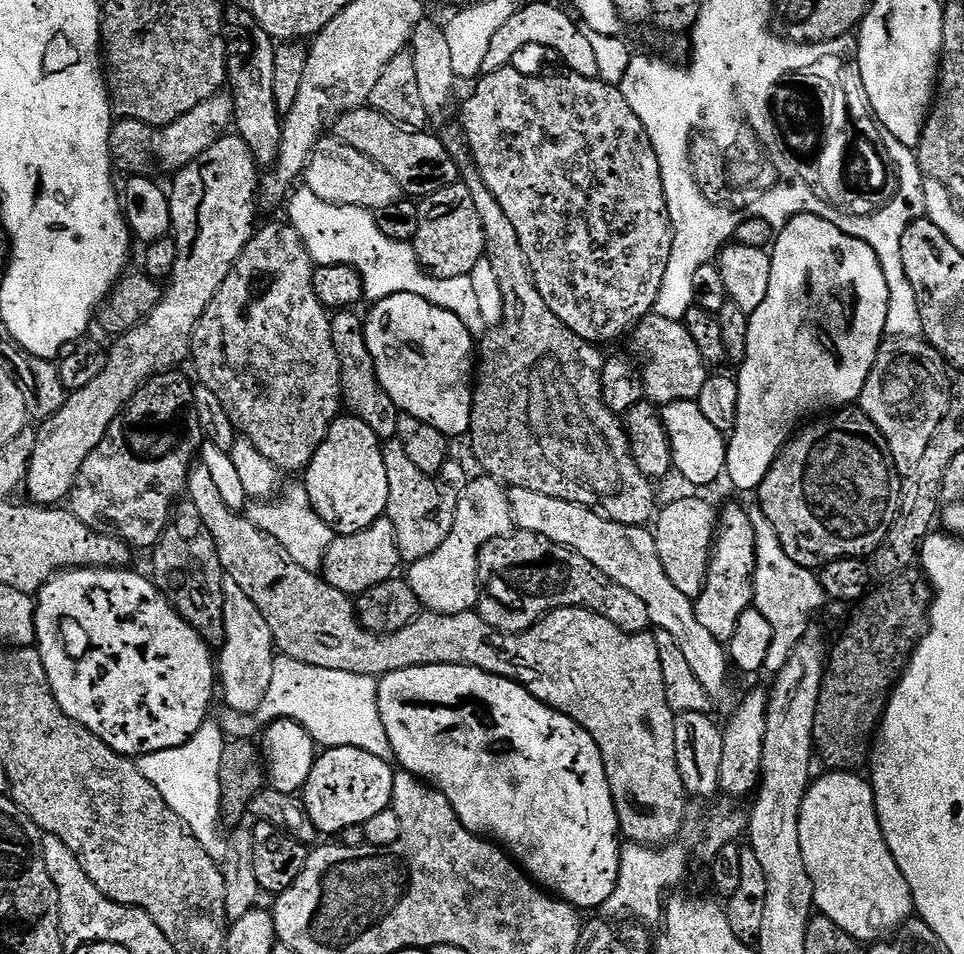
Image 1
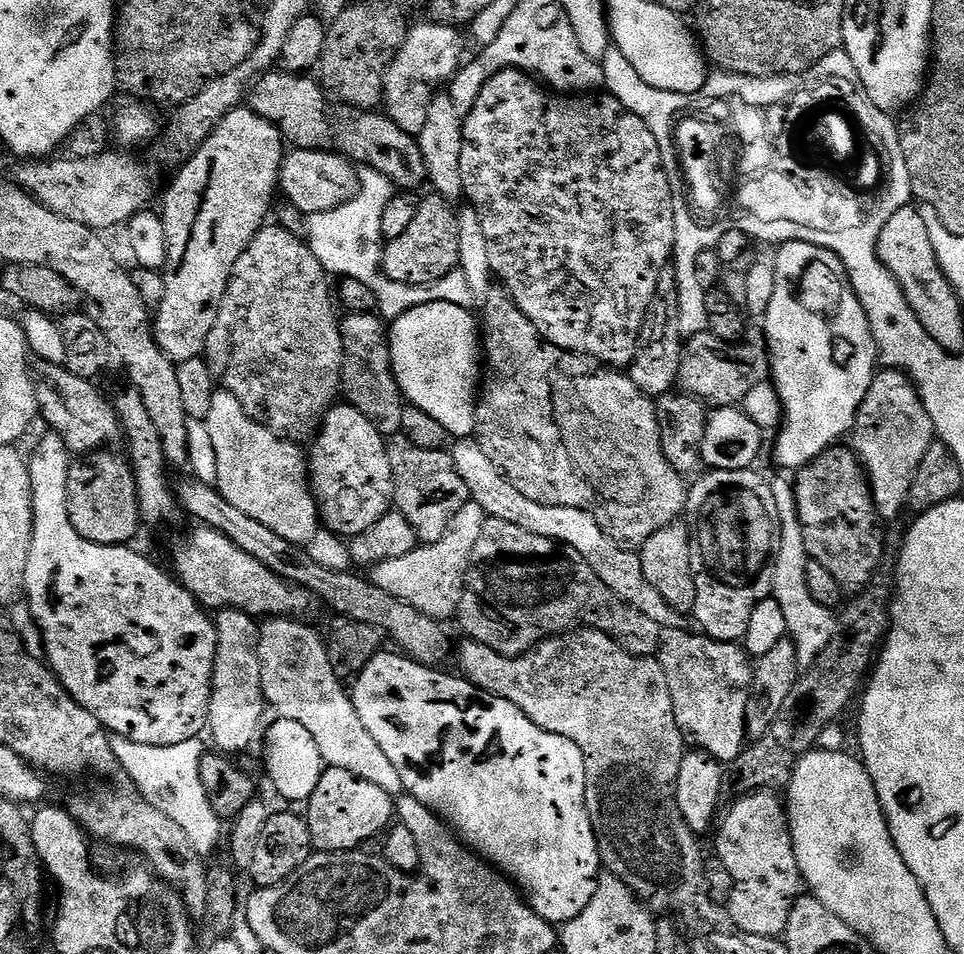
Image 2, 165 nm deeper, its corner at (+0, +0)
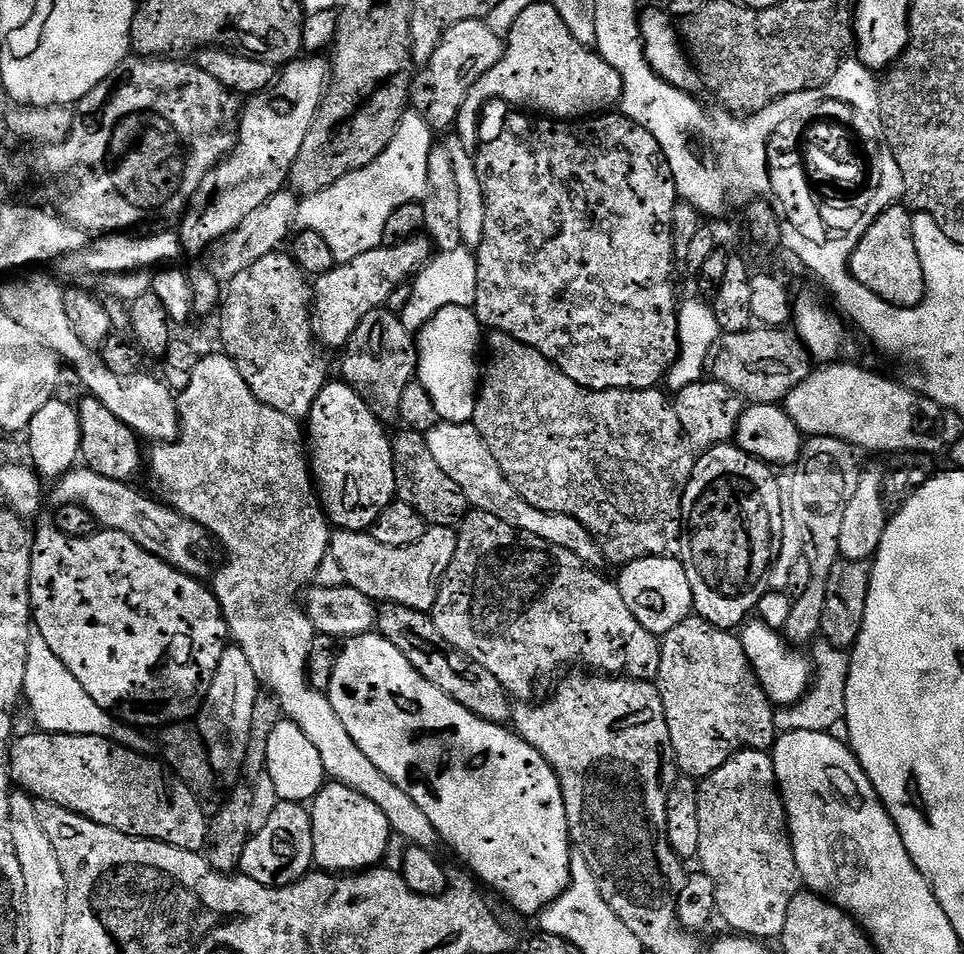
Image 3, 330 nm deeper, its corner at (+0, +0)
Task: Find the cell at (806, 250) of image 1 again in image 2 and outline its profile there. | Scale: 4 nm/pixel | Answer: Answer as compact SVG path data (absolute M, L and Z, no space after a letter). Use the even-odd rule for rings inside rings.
M790 241L779 245L775 252L774 298L762 324L768 339L770 380L776 386L782 409L782 423L774 436L776 460L784 468L799 470L855 429L856 415L866 398L866 390L870 390L878 357L866 310L862 310L862 302L854 294L843 262L830 250L808 241Z

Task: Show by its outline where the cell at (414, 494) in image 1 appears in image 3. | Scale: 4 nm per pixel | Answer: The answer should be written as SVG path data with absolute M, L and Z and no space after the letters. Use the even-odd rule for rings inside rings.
M400 430L392 440L392 461L397 497L414 506L414 510L418 510L429 525L452 526L464 519L470 508L466 494L462 494L462 486L448 477L442 466L438 466L434 454L430 454L425 433Z

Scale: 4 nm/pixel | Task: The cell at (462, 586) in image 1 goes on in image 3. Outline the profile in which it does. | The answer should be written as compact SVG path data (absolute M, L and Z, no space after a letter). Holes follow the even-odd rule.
M432 526L414 546L382 546L368 532L336 530L330 536L330 554L338 558L347 587L362 590L374 602L401 604L419 612L431 613L438 598L440 579L446 574L456 549L457 529Z

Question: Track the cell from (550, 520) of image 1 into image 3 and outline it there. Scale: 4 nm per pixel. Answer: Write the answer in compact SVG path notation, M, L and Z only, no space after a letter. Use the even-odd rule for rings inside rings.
M441 422L435 424L426 433L426 439L430 446L430 454L434 454L438 466L442 466L442 470L448 477L454 478L454 482L458 482L458 486L462 486L462 494L466 494L469 505L475 511L494 514L494 518L498 518L526 534L534 534L554 546L562 546L562 550L570 550L570 554L577 556L583 564L600 566L605 563L600 545L585 530L582 522L578 522L566 514L538 510L534 506L530 506L530 502L526 502L526 498L522 498L518 494L518 490L514 490L514 486L510 486L510 482L502 474L494 454L490 454L486 442L478 434L475 424Z

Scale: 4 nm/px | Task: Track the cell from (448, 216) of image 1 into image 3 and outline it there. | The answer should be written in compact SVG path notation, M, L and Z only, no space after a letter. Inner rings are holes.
M417 234L401 244L389 244L358 254L358 258L337 263L326 274L315 277L312 326L317 341L328 350L347 348L354 330L358 330L358 322L362 322L362 318L366 318L366 314L374 309L385 307L396 288L404 283L405 287L417 272L424 269L433 255L432 241L427 235Z

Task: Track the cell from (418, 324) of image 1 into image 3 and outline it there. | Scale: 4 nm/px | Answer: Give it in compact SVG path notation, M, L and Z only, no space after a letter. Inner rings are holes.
M446 306L420 328L415 341L415 379L426 386L426 394L434 398L434 410L438 410L441 421L445 424L469 423L482 383L482 364L476 361L480 352L482 356L482 325L475 311L462 306Z

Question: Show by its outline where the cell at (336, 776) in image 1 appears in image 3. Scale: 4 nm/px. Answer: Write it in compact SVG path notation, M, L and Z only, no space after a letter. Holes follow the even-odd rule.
M335 782L324 787L310 802L314 854L312 859L317 869L333 874L351 874L377 867L386 854L387 842L393 830L386 822L386 814L370 802L358 790Z

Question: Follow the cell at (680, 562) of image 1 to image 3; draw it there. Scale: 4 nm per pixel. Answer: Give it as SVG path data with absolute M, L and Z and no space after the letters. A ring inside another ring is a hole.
M672 554L643 556L623 565L619 572L618 583L622 602L626 602L630 614L634 614L634 618L638 618L638 622L642 622L642 626L646 626L650 634L663 638L667 632L674 630L674 626L678 626L678 622L693 615L690 578L686 578L683 559Z

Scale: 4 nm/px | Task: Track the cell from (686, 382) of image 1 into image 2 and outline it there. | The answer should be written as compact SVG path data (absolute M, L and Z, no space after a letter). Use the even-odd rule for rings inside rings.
M700 332L683 341L678 384L690 396L696 396L712 408L739 405L754 386L765 383L770 376L768 353L756 344L727 344L712 335Z

